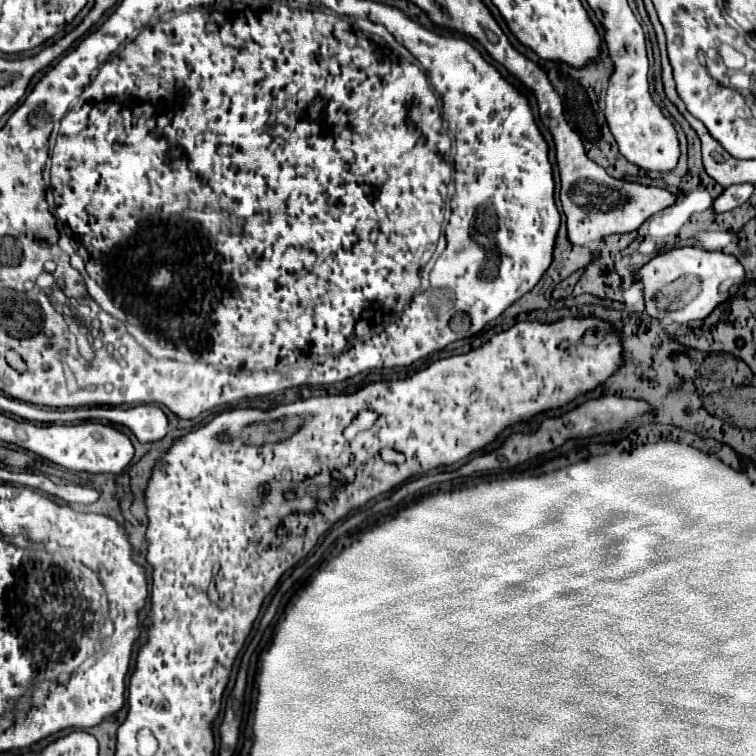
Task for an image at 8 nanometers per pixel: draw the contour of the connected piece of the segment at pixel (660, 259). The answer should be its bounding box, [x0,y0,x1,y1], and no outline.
[634,246,744,324]

